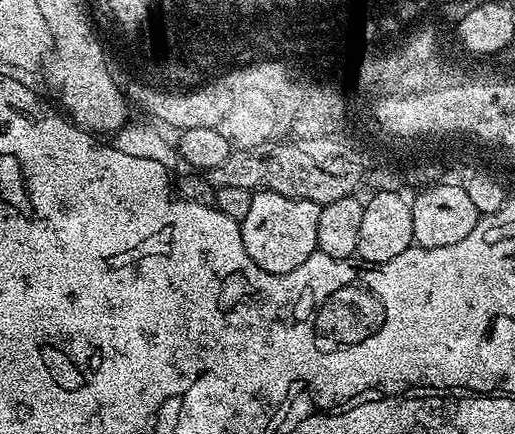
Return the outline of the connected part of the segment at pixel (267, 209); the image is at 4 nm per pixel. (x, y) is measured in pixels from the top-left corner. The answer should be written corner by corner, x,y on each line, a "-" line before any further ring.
255,191
248,214
240,221
248,258
252,258
260,270
268,270
272,274
288,274
288,270
296,270
300,262
308,262
312,253
319,251
317,226
322,207
316,202
285,197
272,191

